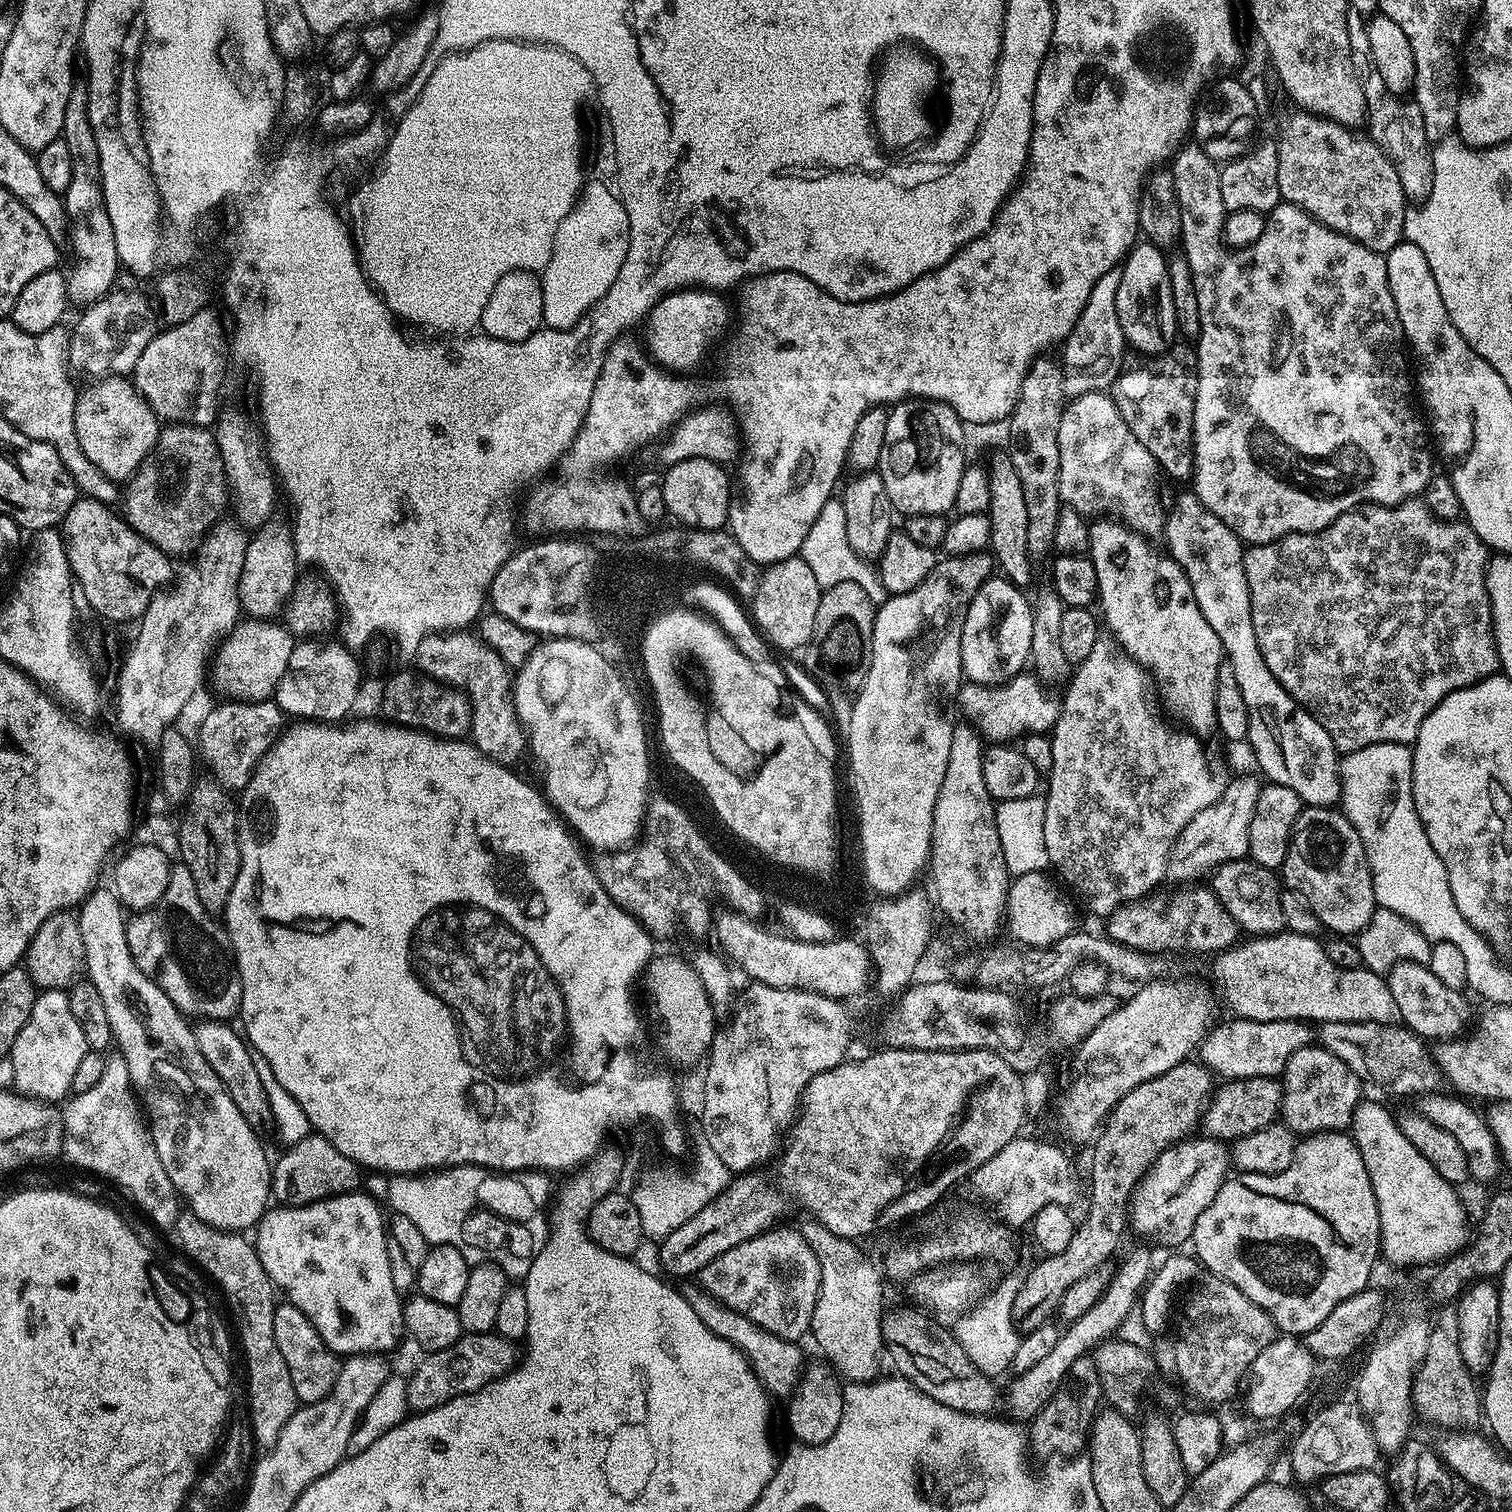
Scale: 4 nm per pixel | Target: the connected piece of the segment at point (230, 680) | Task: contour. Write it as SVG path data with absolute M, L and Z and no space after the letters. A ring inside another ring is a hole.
M268 618L241 619L219 641L220 649L218 644L210 668L210 680L216 683L217 690L224 695L221 697L232 702L251 702L269 699L276 691L290 662L294 636L283 623L272 623L276 622Z

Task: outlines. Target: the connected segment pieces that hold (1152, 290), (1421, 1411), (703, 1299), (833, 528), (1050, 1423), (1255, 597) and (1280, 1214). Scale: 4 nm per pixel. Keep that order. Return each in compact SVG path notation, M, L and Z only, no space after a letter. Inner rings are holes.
M1140 242L1133 247L1132 251L1124 257L1122 267L1120 268L1120 281L1118 282L1118 322L1122 322L1122 330L1124 331L1124 339L1129 345L1132 344L1140 352L1145 352L1145 357L1155 358L1162 352L1169 351L1172 339L1177 339L1176 319L1174 318L1174 298L1170 298L1170 278L1168 277L1168 260L1165 253L1161 249L1155 248L1153 244Z
M1433 1327L1428 1333L1426 1358L1412 1380L1415 1415L1436 1428L1445 1428L1443 1431L1448 1434L1479 1429L1482 1424L1482 1392L1478 1384L1476 1388L1476 1380L1466 1362L1462 1362L1462 1350L1458 1350L1455 1335Z
M688 1282L685 1284L688 1285L682 1288L684 1301L688 1303L690 1310L694 1310L694 1314L698 1314L698 1319L706 1325L706 1330L718 1334L718 1338L722 1338L740 1349L747 1356L749 1364L755 1369L756 1376L759 1377L764 1388L773 1397L787 1398L791 1396L792 1391L796 1388L796 1383L800 1381L800 1373L806 1364L804 1352L799 1348L801 1345L795 1340L778 1338L778 1334L770 1334L770 1330L750 1322L750 1318L738 1314L738 1310L714 1299L699 1283Z
M833 498L824 503L822 514L818 514L814 526L810 526L810 534L806 534L802 559L806 566L810 566L814 578L818 578L821 590L838 586L838 582L854 582L862 586L862 590L866 590L869 602L877 606L883 604L890 595L882 586L877 569L869 561L854 554L854 550L850 550L850 538L846 538L846 510L843 499Z
M1091 1355L1078 1358L1074 1366L1066 1374L1066 1378L1060 1383L1060 1389L1046 1402L1044 1409L1036 1415L1036 1419L1031 1421L1032 1436L1030 1432L1030 1448L1040 1456L1064 1456L1060 1458L1072 1458L1085 1451L1088 1437L1092 1431L1092 1421L1096 1418L1096 1413L1102 1404L1102 1393L1100 1390L1100 1379L1096 1373L1096 1367Z
M1413 498L1405 500L1403 504L1366 504L1352 509L1350 512L1343 512L1340 517L1330 526L1326 526L1317 532L1292 532L1289 536L1283 536L1280 540L1275 540L1269 544L1253 544L1245 551L1244 562L1246 580L1249 582L1250 592L1250 610L1253 611L1254 634L1258 634L1258 650L1262 650L1262 658L1266 658L1266 666L1270 666L1270 674L1282 682L1284 689L1292 695L1293 698L1312 716L1315 716L1318 722L1330 734L1334 742L1337 753L1347 754L1354 750L1362 750L1366 746L1375 744L1407 744L1411 745L1419 733L1419 728L1423 720L1439 706L1442 701L1454 691L1460 691L1463 688L1470 687L1488 676L1495 676L1501 671L1498 650L1496 649L1496 639L1492 633L1492 603L1488 597L1488 586L1486 582L1488 574L1488 562L1490 559L1490 549L1480 541L1478 534L1463 519L1459 520L1440 520L1424 504L1423 499Z
M1344 1130L1313 1132L1305 1135L1297 1143L1294 1158L1290 1162L1290 1166L1286 1166L1286 1170L1273 1176L1259 1176L1253 1172L1229 1175L1218 1190L1218 1194L1214 1194L1214 1202L1210 1202L1210 1206L1206 1206L1206 1210L1202 1210L1202 1214L1198 1214L1198 1222L1192 1231L1190 1244L1191 1247L1196 1247L1195 1259L1200 1264L1204 1263L1209 1268L1207 1271L1211 1275L1218 1276L1233 1284L1238 1290L1242 1290L1242 1294L1246 1294L1246 1298L1250 1298L1250 1302L1258 1305L1272 1319L1273 1325L1281 1333L1300 1338L1312 1332L1323 1322L1326 1314L1330 1314L1330 1310L1334 1310L1334 1306L1346 1302L1346 1298L1369 1287L1371 1280L1368 1279L1372 1276L1372 1267L1376 1264L1376 1256L1381 1255L1378 1202L1374 1198L1374 1190L1370 1186L1370 1174L1366 1174L1366 1162L1362 1162L1362 1154L1358 1154L1358 1146L1352 1140L1351 1135Z

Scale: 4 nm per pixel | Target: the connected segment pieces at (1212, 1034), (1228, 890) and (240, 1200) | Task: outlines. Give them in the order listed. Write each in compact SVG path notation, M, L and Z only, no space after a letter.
M1231 1019L1225 1024L1217 1023L1205 1036L1198 1049L1199 1063L1217 1077L1224 1076L1220 1078L1225 1081L1245 1080L1259 1076L1279 1077L1284 1071L1290 1054L1294 1054L1309 1043L1309 1025L1298 1020L1258 1022Z
M1247 858L1231 860L1211 873L1210 887L1222 906L1230 910L1230 916L1249 937L1277 936L1279 932L1285 931L1280 897L1282 880L1273 869L1258 866Z
M93 887L78 908L84 947L82 964L86 972L88 968L86 980L97 987L106 1008L112 1039L115 1047L120 1047L117 1048L119 1055L124 1057L133 1089L138 1093L139 1103L146 1113L158 1158L162 1158L162 1166L166 1166L166 1174L170 1174L170 1182L180 1193L183 1203L195 1216L202 1218L202 1222L221 1228L223 1232L243 1233L255 1229L269 1207L272 1196L273 1165L270 1156L268 1160L260 1145L261 1137L250 1126L250 1122L238 1114L234 1098L230 1098L226 1086L218 1074L214 1074L210 1062L202 1058L193 1025L134 962L128 945L126 909L111 887L100 887Z

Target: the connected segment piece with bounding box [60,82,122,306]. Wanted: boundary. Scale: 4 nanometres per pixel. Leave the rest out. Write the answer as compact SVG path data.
M73 83L72 97L70 102L66 102L66 118L62 118L60 135L66 142L66 150L70 150L70 186L66 186L62 199L68 215L66 240L69 245L72 243L72 252L76 255L72 273L69 271L66 276L68 299L73 305L87 306L113 291L116 271L122 268L118 246L114 242L114 226L110 226L110 214L106 214L98 142L94 138L94 126L90 126L88 113L87 83Z

